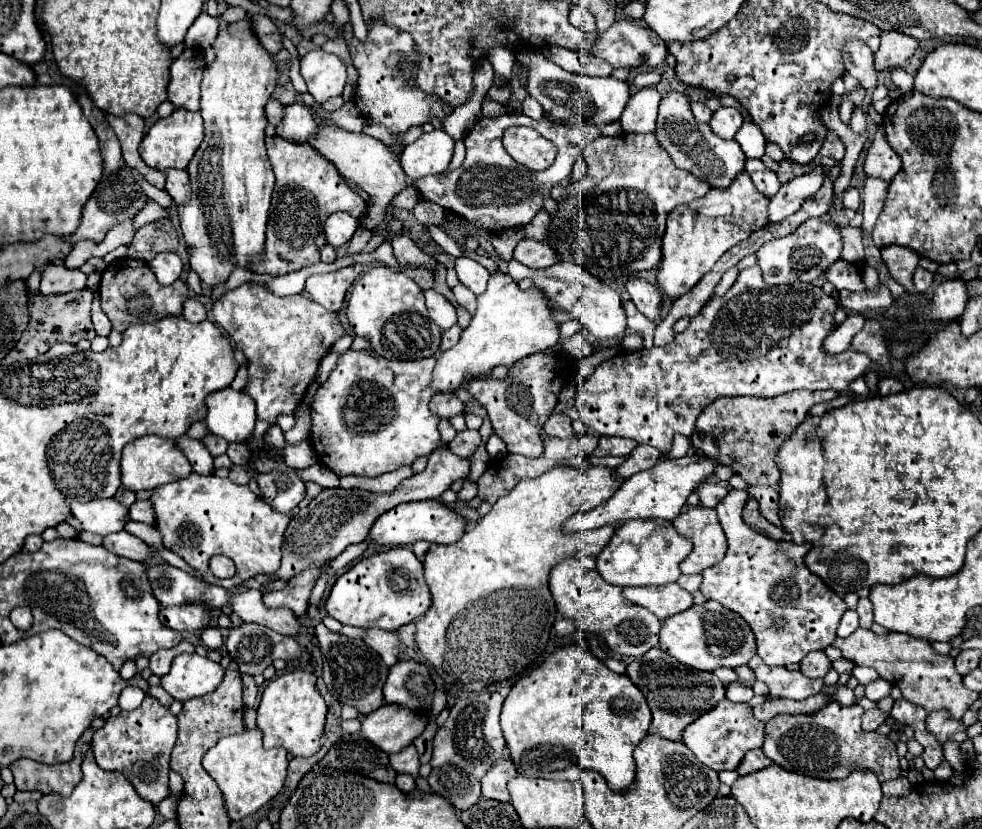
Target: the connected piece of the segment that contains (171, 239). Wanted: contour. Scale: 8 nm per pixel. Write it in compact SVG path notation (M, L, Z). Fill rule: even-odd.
M168 218L142 226L128 244L128 256L150 262L160 252L176 252L178 232Z

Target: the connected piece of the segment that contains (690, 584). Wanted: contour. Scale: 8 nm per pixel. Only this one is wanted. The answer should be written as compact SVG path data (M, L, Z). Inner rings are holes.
M694 574L694 576L680 576L678 578L678 584L684 588L684 590L688 590L688 592L696 592L698 588L700 588L700 582L702 582L702 576L700 574Z

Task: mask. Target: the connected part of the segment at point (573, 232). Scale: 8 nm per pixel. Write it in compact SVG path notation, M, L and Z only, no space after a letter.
M618 134L612 138L600 136L584 148L584 160L588 164L586 176L566 188L566 196L558 202L558 214L548 228L548 242L558 250L562 260L576 262L590 270L600 280L616 280L620 274L634 276L642 270L658 268L660 244L666 226L666 216L672 208L688 204L692 198L704 196L710 188L696 176L678 170L668 152L658 146L654 134Z

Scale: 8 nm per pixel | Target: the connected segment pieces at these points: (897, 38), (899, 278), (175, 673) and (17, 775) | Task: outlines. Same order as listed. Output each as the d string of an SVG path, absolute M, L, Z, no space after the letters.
M882 32L880 38L882 38L880 50L876 52L874 60L878 72L902 68L918 48L918 40L900 32Z
M888 246L882 250L882 262L892 274L896 282L900 282L910 294L916 294L918 290L912 284L912 274L920 262L920 256L904 246Z
M180 654L172 662L172 670L162 676L162 688L178 702L200 698L218 688L224 668L200 654Z
M88 728L84 732L80 742L76 744L74 758L66 764L48 766L48 764L40 764L34 760L26 760L26 758L16 760L12 764L16 788L18 790L38 790L42 794L58 792L62 796L68 796L74 790L74 786L82 780L80 764L82 764L84 752L86 752L84 744L90 744L92 734L94 734L94 728Z

